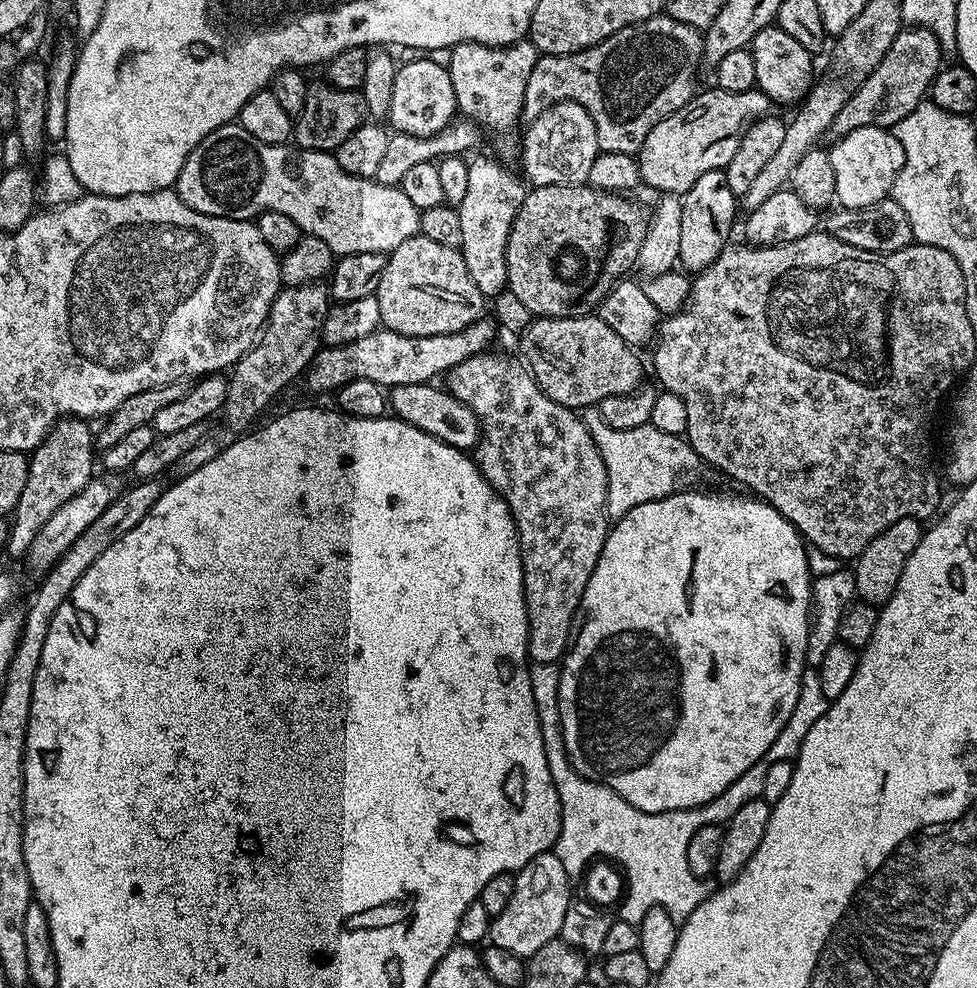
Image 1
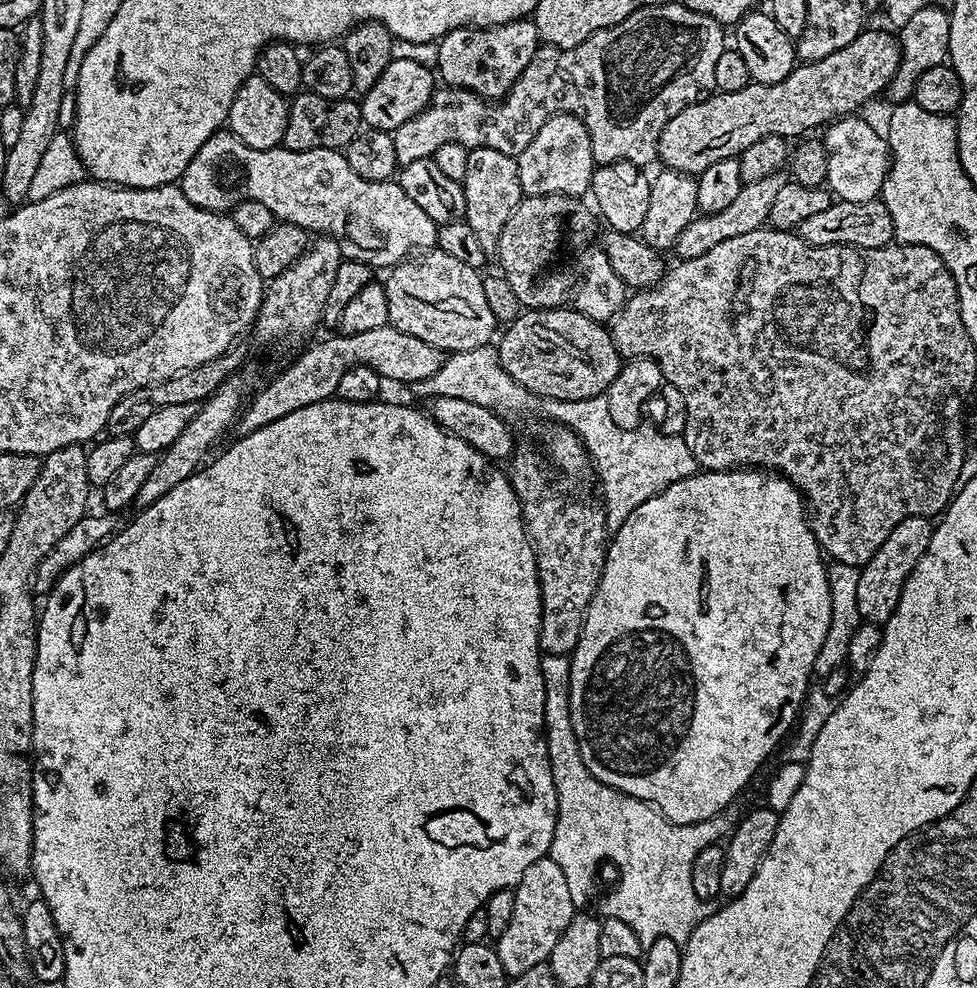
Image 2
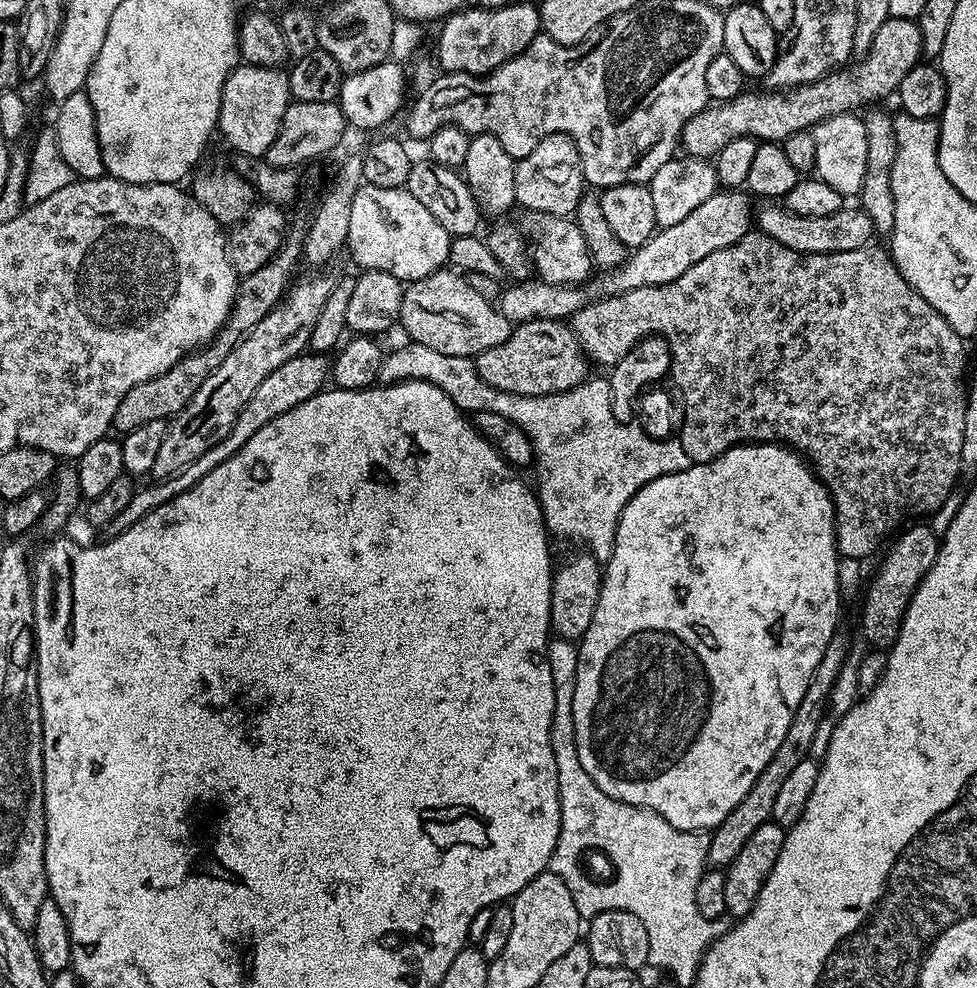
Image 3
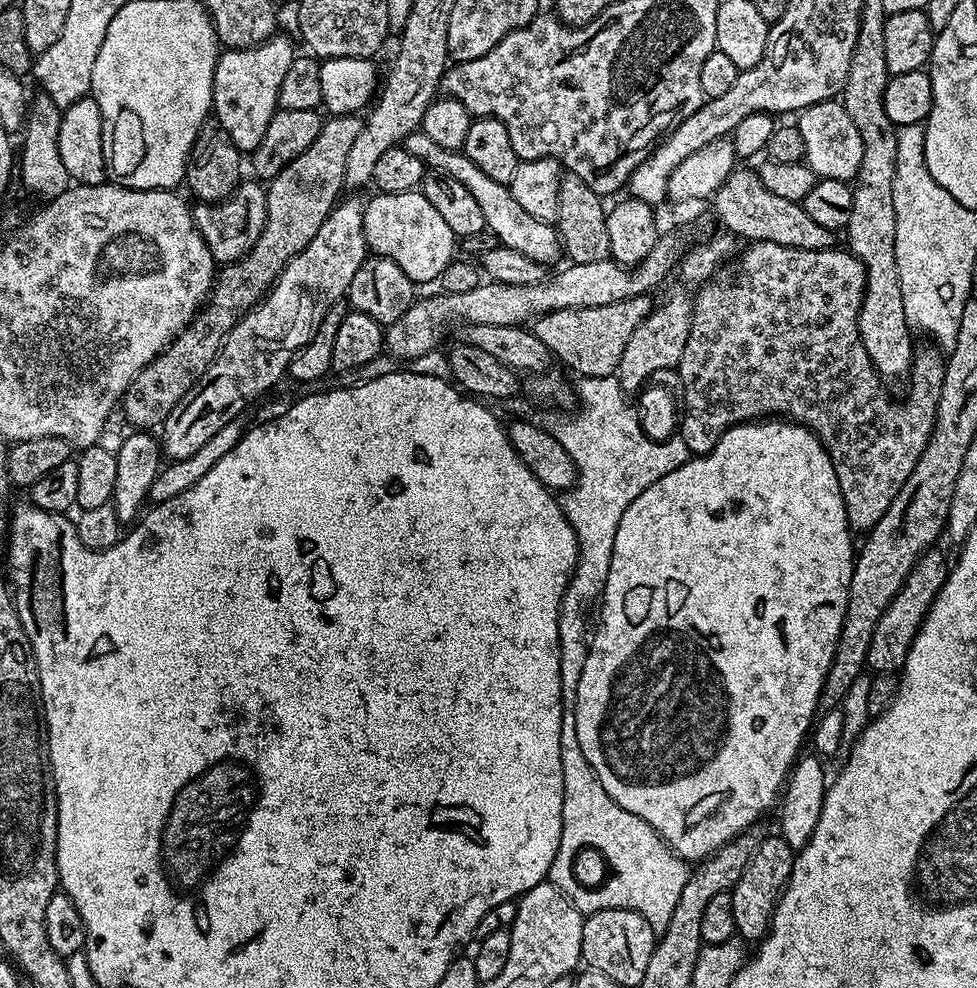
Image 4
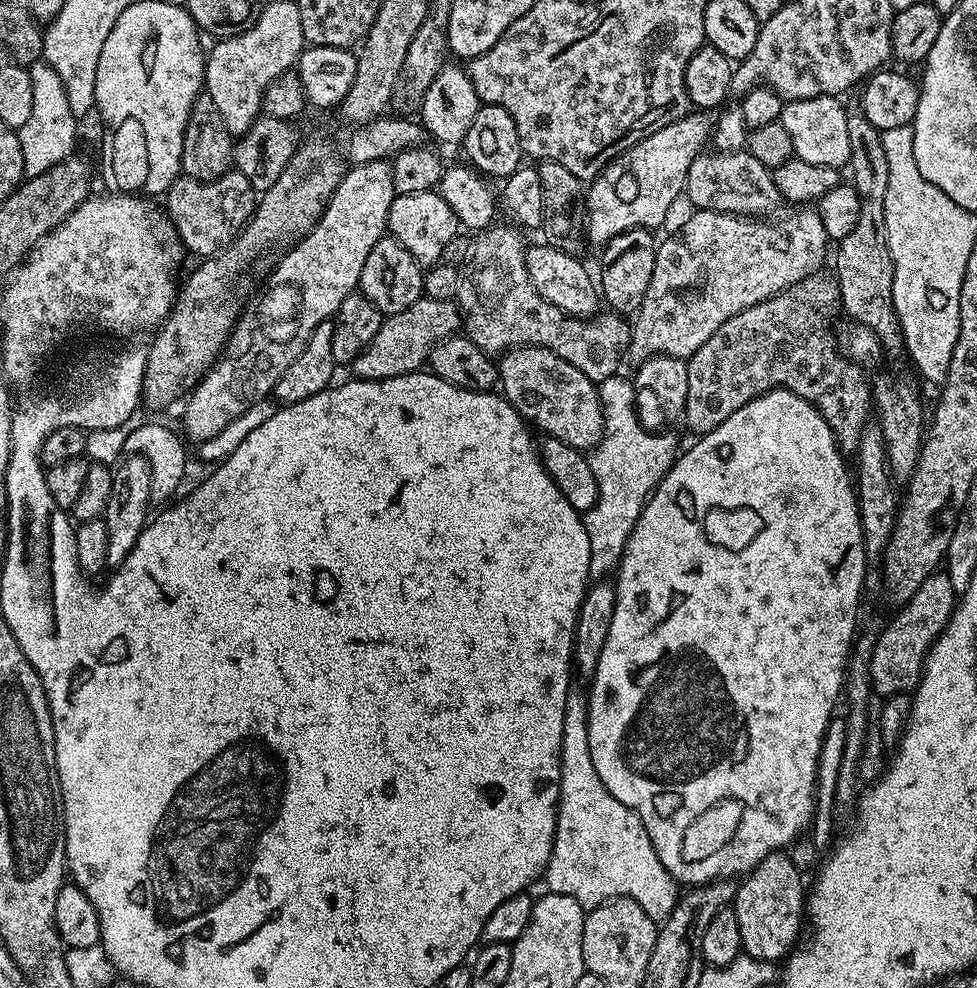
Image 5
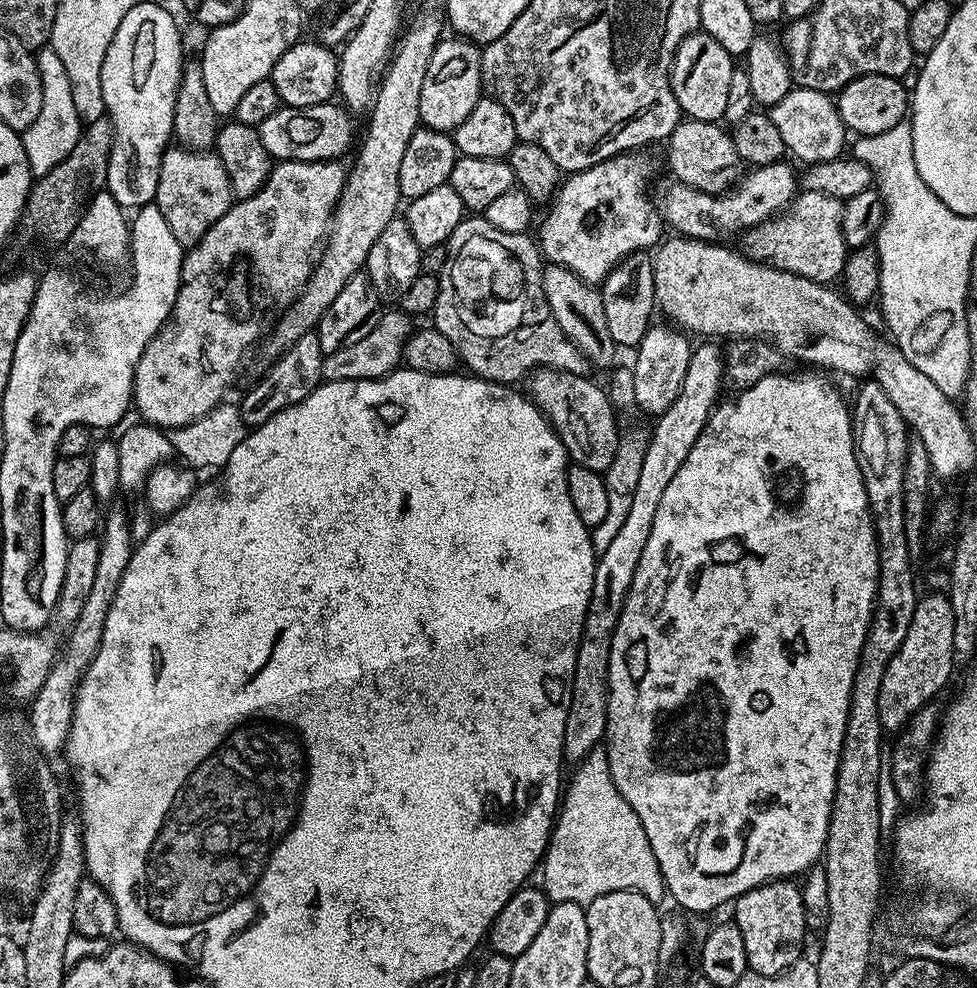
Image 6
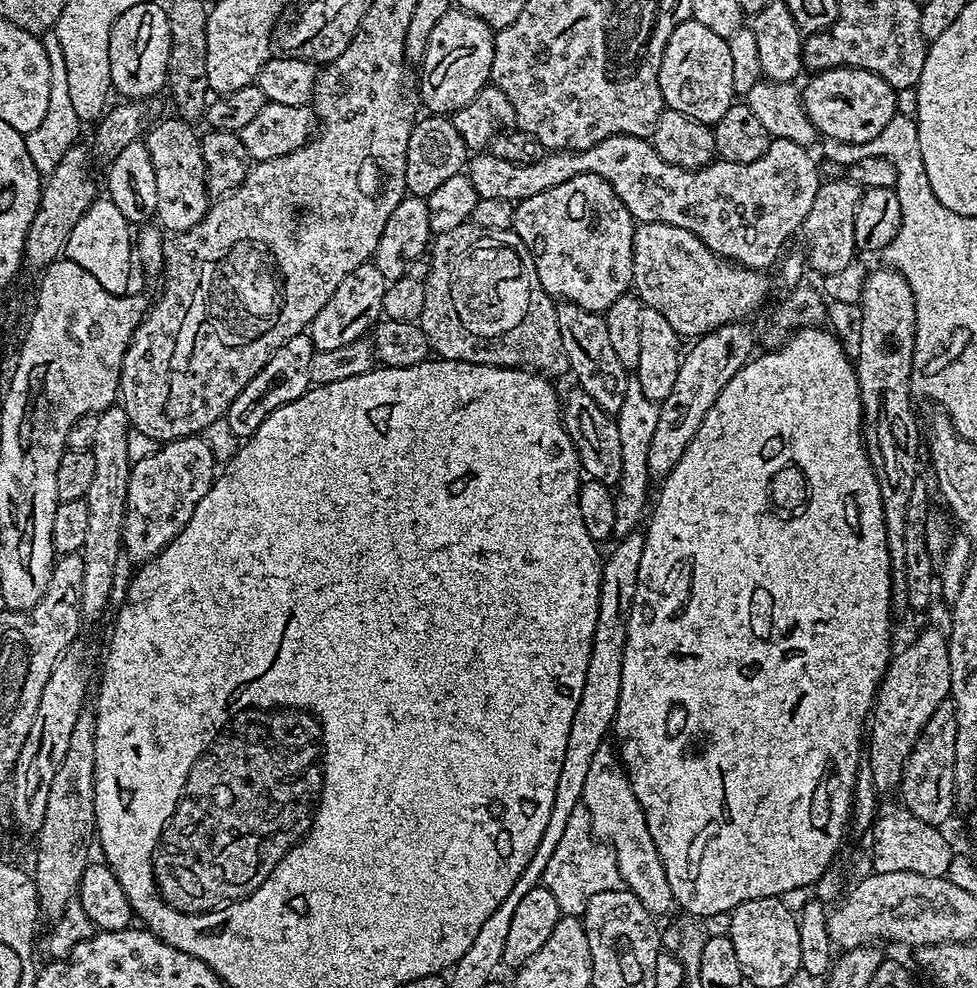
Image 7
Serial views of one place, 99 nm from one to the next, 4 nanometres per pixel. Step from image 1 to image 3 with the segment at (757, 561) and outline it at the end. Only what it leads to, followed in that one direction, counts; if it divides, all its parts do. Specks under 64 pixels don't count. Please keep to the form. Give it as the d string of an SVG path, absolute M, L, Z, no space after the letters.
M738 444L734 448L726 449L718 458L710 462L689 463L686 470L659 476L654 478L654 482L642 486L642 490L638 490L638 494L634 494L634 498L630 498L630 502L626 502L622 510L614 538L614 550L602 568L600 597L598 606L594 610L594 618L586 634L578 641L580 653L578 654L578 682L574 682L574 734L578 742L578 758L582 762L582 770L586 770L586 774L590 774L590 778L594 778L596 785L606 794L610 794L610 798L618 798L622 802L639 808L654 810L662 814L662 818L666 818L666 822L670 822L670 826L678 830L708 832L717 828L726 818L726 814L730 814L730 810L734 810L734 806L738 806L738 802L742 802L742 798L750 794L750 786L754 786L758 774L766 770L766 762L770 762L770 758L774 758L774 754L777 753L778 746L782 746L782 738L786 738L786 730L790 730L790 718L794 718L794 710L798 710L798 702L802 702L802 694L806 694L806 686L810 686L810 678L814 678L814 670L818 670L818 662L822 662L822 654L826 654L826 646L830 646L830 638L838 631L839 624L836 623L840 620L840 606L842 606L838 566L836 511L832 505L832 496L828 493L828 487L817 478L804 457L785 445Z

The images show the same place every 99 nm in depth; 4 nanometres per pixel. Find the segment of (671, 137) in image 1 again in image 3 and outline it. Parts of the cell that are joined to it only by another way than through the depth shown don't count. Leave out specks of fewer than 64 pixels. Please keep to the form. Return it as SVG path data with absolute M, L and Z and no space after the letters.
M889 16L886 22L882 22L882 30L874 34L874 42L870 42L867 54L849 63L846 70L831 72L787 91L745 90L733 100L713 103L688 119L680 131L679 143L683 151L684 148L688 151L685 153L689 157L715 158L728 142L743 136L751 136L759 142L783 142L790 134L809 131L831 116L841 116L844 112L884 102L880 100L886 99L891 92L893 95L899 89L902 78L906 78L906 74L921 63L923 51L922 34L915 19Z

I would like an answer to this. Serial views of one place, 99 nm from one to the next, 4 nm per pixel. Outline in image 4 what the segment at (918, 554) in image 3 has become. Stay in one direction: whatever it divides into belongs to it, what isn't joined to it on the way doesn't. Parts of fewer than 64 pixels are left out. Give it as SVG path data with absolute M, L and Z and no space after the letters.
M933 546L921 554L920 561L914 566L914 570L910 570L900 593L890 602L890 606L886 606L882 618L878 618L868 651L867 667L873 673L896 674L903 669L910 646L950 571L950 560L938 549L939 547Z

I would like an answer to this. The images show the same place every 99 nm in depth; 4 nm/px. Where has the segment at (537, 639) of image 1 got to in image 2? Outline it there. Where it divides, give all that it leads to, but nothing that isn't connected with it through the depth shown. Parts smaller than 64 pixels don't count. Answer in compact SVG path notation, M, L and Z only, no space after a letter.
M552 426L540 440L541 452L536 448L521 447L511 457L512 489L522 506L524 525L532 543L540 579L540 597L542 598L542 622L540 623L540 651L550 654L562 654L571 657L578 646L578 638L584 625L584 611L594 598L598 582L604 569L606 551L606 521L601 505L591 504L584 497L584 491L594 484L594 469L591 459L579 436L570 428Z

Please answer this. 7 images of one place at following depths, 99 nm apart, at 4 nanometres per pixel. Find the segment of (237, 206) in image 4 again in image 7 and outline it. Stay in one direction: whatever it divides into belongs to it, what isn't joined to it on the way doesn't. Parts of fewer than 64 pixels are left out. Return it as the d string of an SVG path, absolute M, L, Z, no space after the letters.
M161 119L146 133L148 153L154 166L154 186L158 190L155 219L168 234L185 232L190 230L190 226L198 226L210 207L208 187L204 181L200 136L192 129L195 127L189 121L173 119Z

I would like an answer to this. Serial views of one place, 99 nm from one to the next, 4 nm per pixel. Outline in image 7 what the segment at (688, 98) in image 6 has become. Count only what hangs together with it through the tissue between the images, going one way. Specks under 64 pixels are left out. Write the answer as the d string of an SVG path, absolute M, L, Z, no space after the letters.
M691 18L683 20L666 42L666 50L662 54L662 66L658 70L658 82L664 103L671 111L686 114L698 122L714 126L718 118L722 118L722 114L730 110L737 95L734 90L734 65L730 59L730 46L727 39L714 34L714 30L702 26L702 22Z

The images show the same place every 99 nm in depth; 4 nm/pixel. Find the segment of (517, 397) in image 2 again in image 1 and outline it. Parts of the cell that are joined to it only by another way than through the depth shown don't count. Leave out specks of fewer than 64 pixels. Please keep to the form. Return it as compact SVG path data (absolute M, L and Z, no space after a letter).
M596 406L583 409L582 419L590 430L606 466L606 515L609 521L621 520L630 510L634 510L634 506L642 506L642 502L654 502L671 496L683 485L680 483L687 476L694 475L702 468L700 456L690 447L684 436L666 434L649 423L634 426L634 430L614 430L614 426L606 426L600 416L599 407Z

